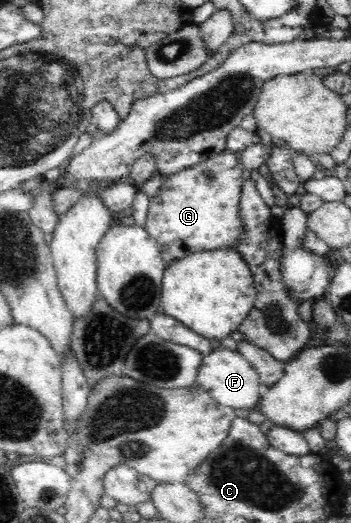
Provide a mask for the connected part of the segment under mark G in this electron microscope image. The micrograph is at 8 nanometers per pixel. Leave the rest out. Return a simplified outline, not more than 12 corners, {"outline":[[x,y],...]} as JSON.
{"outline":[[226,149],[166,175],[145,230],[166,266],[234,249],[244,178]]}

